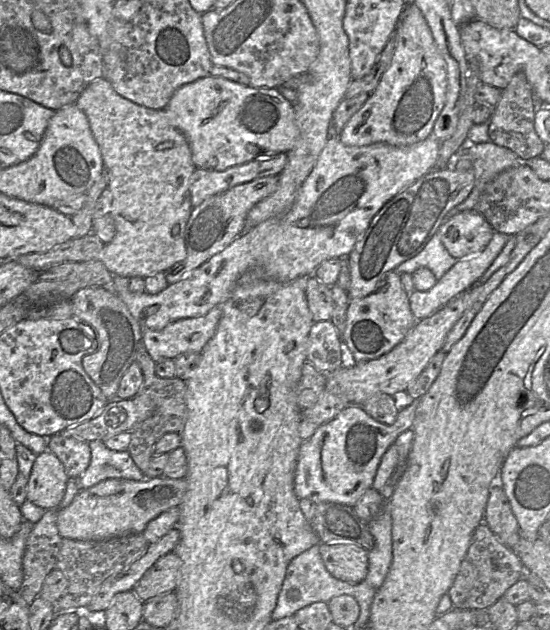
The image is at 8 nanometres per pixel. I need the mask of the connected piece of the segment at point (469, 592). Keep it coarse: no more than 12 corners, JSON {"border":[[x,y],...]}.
{"border":[[485,522],[447,591],[485,611],[526,570]]}

